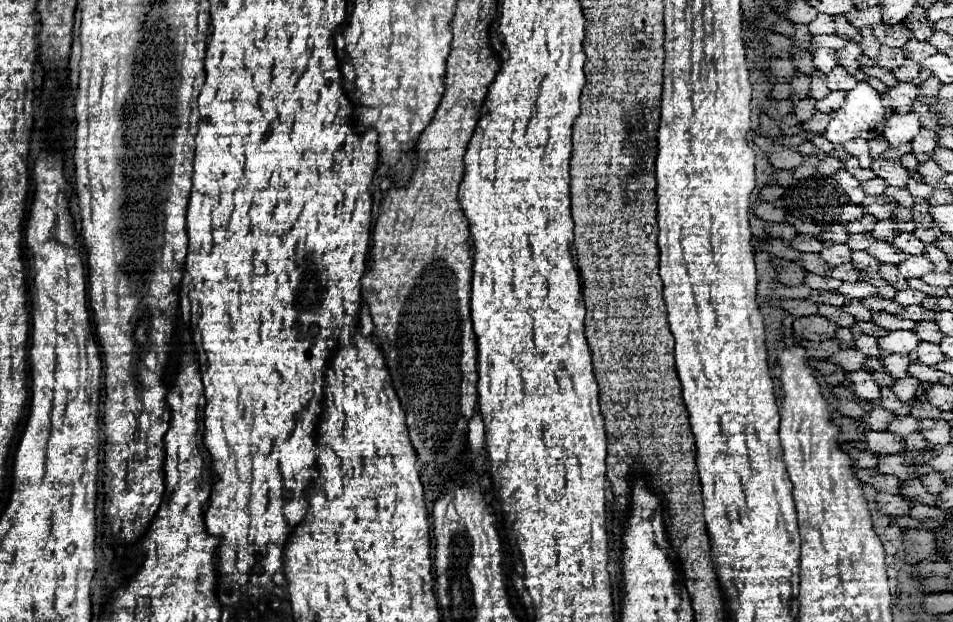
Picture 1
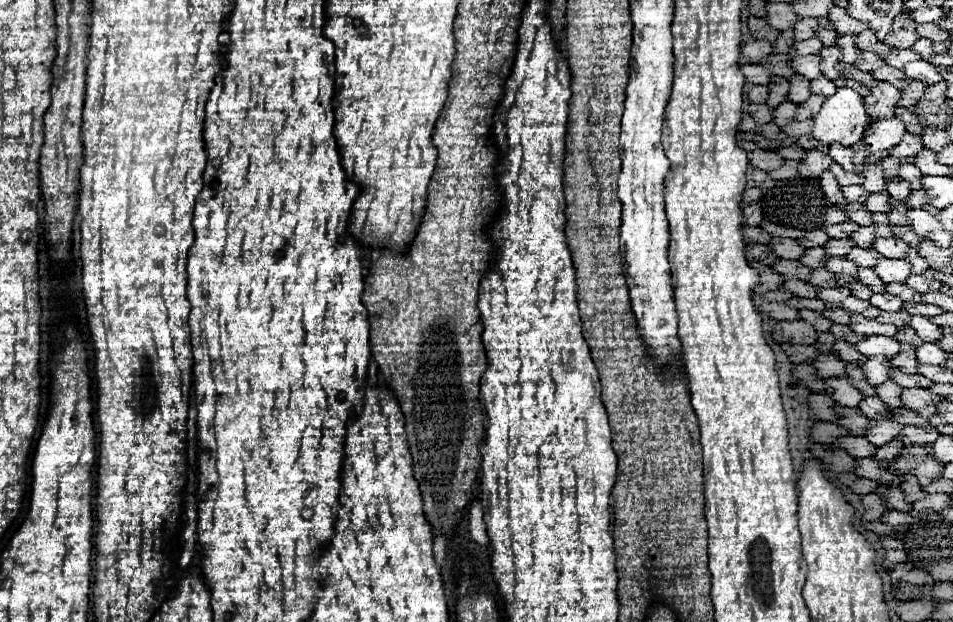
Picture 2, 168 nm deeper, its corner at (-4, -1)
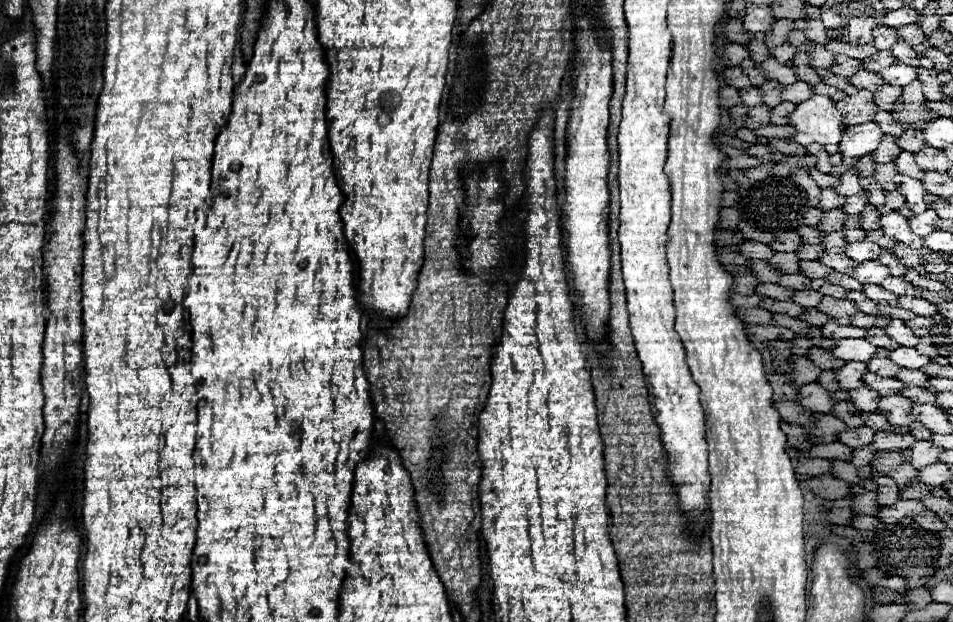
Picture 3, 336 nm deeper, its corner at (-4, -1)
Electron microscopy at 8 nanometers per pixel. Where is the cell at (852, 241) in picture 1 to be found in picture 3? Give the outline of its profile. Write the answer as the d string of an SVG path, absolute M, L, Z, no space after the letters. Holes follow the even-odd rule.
M804 244L804 246L800 246L796 250L798 260L816 260L822 254L824 254L824 248L820 248L820 246L808 246L808 244Z

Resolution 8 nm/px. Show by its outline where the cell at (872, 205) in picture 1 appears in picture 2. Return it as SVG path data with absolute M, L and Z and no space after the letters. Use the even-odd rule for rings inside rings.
M848 204L848 206L846 206L846 212L848 212L850 220L856 222L856 224L860 224L860 226L874 224L874 220L872 220L872 212L868 212L864 204Z

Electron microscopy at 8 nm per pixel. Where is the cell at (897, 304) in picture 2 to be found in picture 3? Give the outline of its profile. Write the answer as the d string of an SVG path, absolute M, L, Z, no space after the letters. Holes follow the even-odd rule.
M848 292L848 300L852 300L858 306L860 312L864 312L864 314L876 314L876 308L878 308L876 302L868 300L862 292Z

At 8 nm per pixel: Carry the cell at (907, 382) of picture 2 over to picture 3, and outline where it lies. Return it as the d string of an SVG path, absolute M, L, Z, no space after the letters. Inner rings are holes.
M872 372L864 374L864 386L876 390L880 396L894 396L904 388L902 382L898 382L894 378L880 378L880 376L872 374Z

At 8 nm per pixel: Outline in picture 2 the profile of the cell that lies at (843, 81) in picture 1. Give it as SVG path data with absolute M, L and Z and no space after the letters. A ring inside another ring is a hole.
M818 76L816 80L812 80L810 88L814 94L824 94L824 96L832 96L832 92L836 92L836 84L830 82L826 76Z

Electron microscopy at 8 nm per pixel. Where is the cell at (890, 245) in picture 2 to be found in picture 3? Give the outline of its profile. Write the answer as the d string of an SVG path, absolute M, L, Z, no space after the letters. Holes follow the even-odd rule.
M862 240L862 242L852 242L844 248L844 256L852 258L854 262L864 262L864 260L876 260L880 256L882 248L878 248L876 244Z

